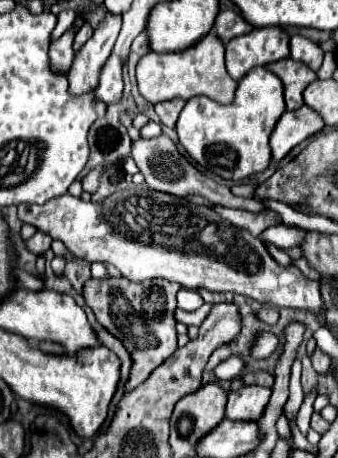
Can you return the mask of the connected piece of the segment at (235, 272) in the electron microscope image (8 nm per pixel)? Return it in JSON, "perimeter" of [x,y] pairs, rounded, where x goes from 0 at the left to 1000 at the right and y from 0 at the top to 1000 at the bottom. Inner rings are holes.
{"perimeter":[[[379,410],[325,424],[308,441],[249,441],[213,424],[154,432],[136,450],[53,450],[53,476],[107,502],[189,528],[207,555],[260,572],[331,576],[391,616],[485,607],[538,629],[698,638],[775,664],[947,677],[947,620],[911,611],[876,581],[828,581],[769,520],[657,480],[627,454],[580,450],[550,432]],[[592,507],[633,507],[639,524],[592,524]]]}

